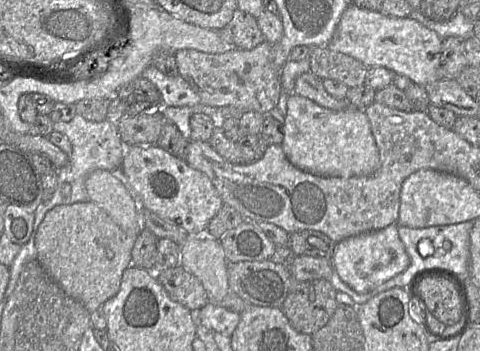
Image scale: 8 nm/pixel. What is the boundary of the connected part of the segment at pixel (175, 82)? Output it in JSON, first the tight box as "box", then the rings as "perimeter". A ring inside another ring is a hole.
{"box":[141,64,201,107],"perimeter":[[[151,64],[142,72],[141,76],[158,88],[162,106],[193,107],[201,103],[199,95],[180,75],[167,76]]]}

